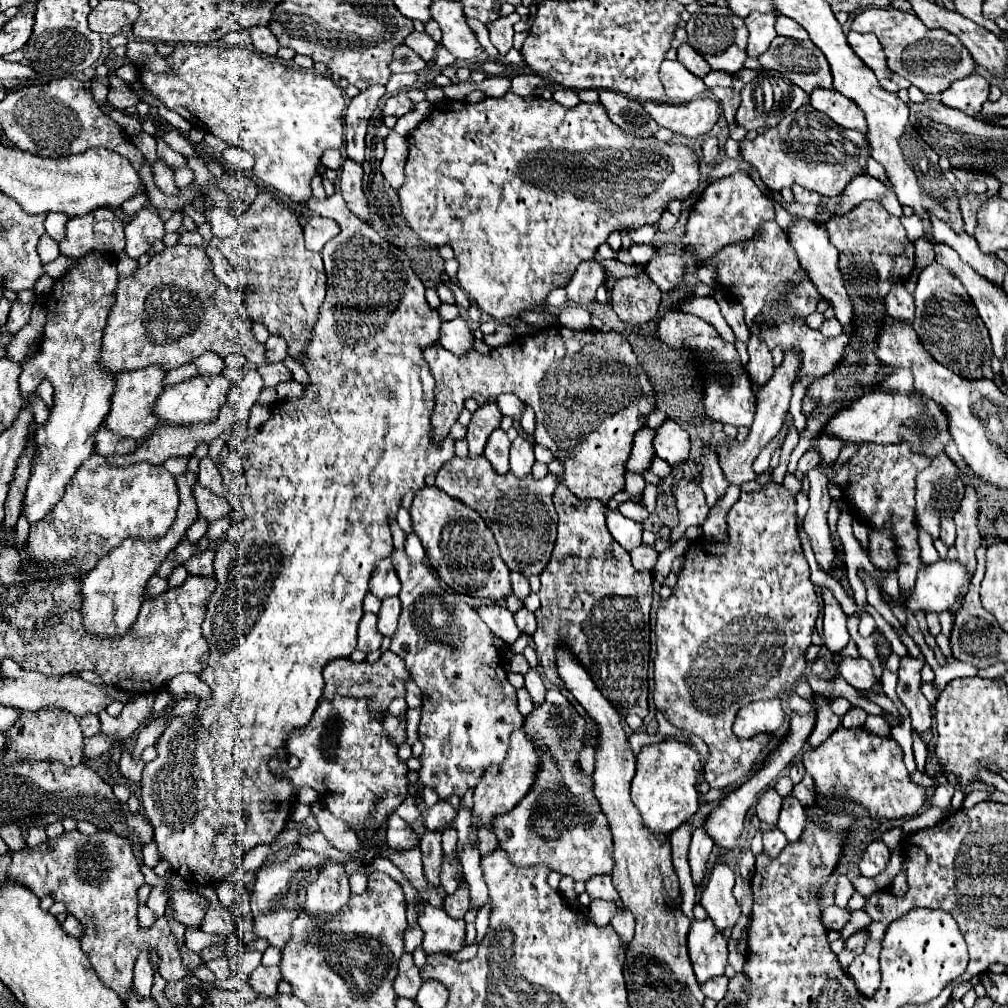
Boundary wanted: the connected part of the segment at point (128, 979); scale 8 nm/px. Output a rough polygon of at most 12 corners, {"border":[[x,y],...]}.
{"border":[[112,831],[10,853],[8,881],[82,923],[80,945],[126,1003],[140,951],[182,965],[166,919],[136,921],[142,861]]}

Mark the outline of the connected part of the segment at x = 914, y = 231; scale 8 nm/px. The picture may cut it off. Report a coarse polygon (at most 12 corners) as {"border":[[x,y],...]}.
{"border":[[914,214],[900,221],[914,244],[925,236],[922,220]]}

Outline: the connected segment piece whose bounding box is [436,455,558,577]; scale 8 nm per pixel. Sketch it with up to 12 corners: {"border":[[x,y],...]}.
{"border":[[452,457],[436,485],[480,513],[510,571],[540,575],[558,475]]}

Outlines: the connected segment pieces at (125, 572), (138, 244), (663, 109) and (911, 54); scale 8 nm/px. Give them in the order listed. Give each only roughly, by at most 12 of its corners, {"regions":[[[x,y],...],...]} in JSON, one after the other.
{"regions":[[[196,475],[162,537],[128,537],[82,581],[84,627],[124,635],[144,585],[198,517]],[[142,207],[124,227],[126,253],[144,255],[164,237],[164,221],[154,207]],[[700,97],[684,105],[646,101],[658,125],[706,135],[718,121],[718,103]],[[874,7],[874,33],[890,69],[928,95],[974,73],[952,33],[914,13]]]}

